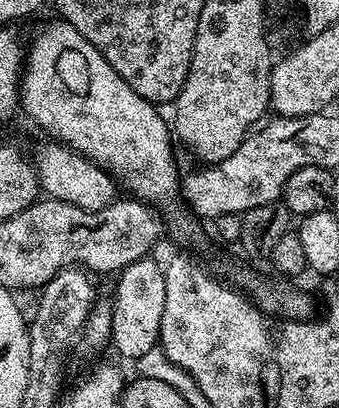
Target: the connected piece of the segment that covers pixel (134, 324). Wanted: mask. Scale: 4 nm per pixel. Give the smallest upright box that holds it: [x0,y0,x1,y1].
[111,256,167,360]

